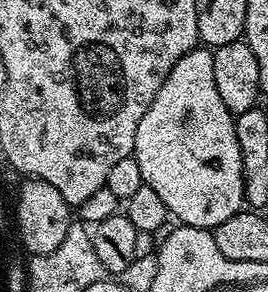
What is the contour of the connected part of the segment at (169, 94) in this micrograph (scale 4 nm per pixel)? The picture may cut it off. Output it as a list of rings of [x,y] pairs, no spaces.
[[[201,45],[175,61],[155,101],[143,113],[132,158],[139,165],[142,184],[159,193],[178,224],[212,229],[246,206],[234,118],[215,89],[213,51]]]

